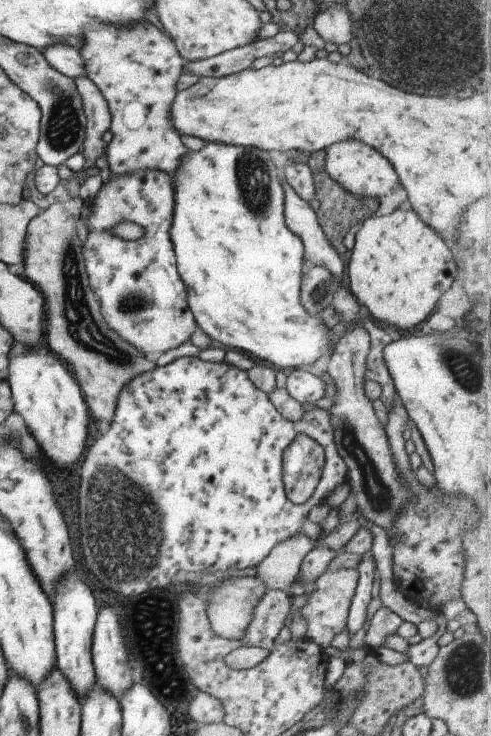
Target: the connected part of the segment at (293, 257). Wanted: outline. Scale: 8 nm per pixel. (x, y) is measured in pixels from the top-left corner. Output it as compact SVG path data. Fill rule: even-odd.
M206 142L200 150L188 149L187 156L183 157L180 168L176 168L176 174L171 177L174 185L174 214L172 214L172 227L170 228L170 237L174 244L174 254L180 278L184 282L186 292L186 302L188 302L189 311L192 312L197 327L210 336L212 340L222 344L228 349L240 350L248 354L255 362L262 362L272 367L299 368L314 364L318 358L328 357L328 348L332 351L336 338L332 336L332 330L324 324L324 320L319 314L308 314L300 302L300 284L304 274L304 244L295 233L290 232L286 226L284 218L284 188L280 182L281 172L274 166L272 156L267 151L258 148L244 148L244 146L233 146L221 144L220 142Z

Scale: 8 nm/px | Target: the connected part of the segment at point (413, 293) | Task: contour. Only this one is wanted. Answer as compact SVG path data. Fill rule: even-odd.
M398 208L381 218L371 217L356 233L352 257L348 262L349 290L356 300L360 300L368 308L372 318L408 333L419 329L434 314L440 296L448 290L448 286L452 284L452 276L456 276L456 272L458 264L450 246L414 212Z

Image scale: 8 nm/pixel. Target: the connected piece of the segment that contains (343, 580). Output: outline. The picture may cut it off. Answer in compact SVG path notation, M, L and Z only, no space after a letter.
M336 569L324 572L313 584L313 588L308 587L306 593L309 593L310 597L306 605L299 610L302 618L306 621L308 629L306 638L308 640L327 650L334 637L347 628L349 609L358 582L359 572L356 569Z

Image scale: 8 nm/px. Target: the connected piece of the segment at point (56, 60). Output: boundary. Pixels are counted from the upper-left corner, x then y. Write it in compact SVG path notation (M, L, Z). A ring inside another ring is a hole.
M52 44L52 46L44 48L43 56L52 68L70 79L86 75L82 56L80 56L79 51L74 46Z

